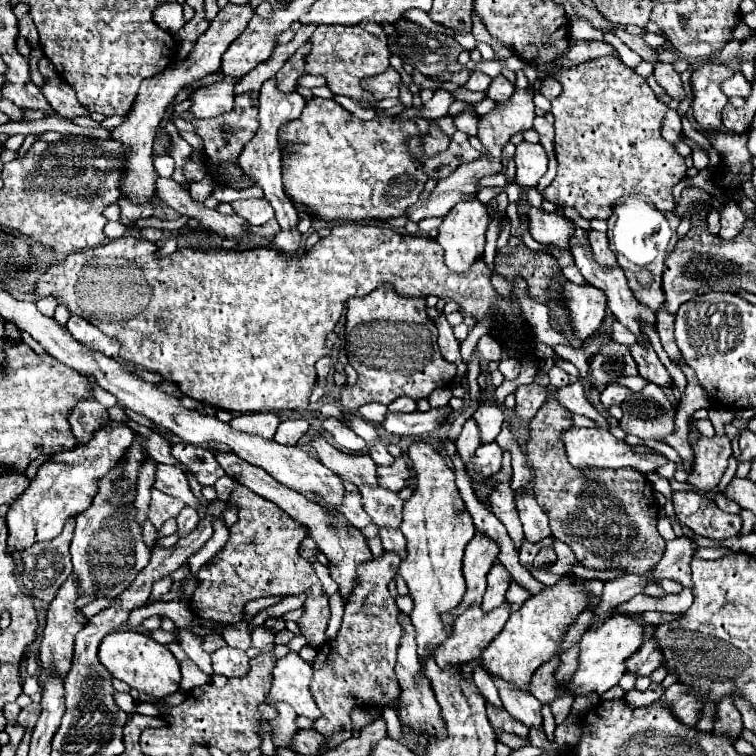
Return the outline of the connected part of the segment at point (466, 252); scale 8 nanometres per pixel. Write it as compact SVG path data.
M479 199L459 203L459 205L455 205L455 209L451 209L443 217L443 223L437 229L439 235L437 235L435 241L445 249L445 265L451 271L455 271L455 273L457 271L467 271L473 265L473 261L483 255L487 225L489 225L489 215L487 215L485 205Z

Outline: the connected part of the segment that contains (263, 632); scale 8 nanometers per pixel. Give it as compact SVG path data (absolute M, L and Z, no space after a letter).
M257 627L257 629L253 631L251 639L253 639L253 647L257 647L257 649L263 649L263 647L267 647L269 643L273 643L273 639L275 639L275 633L273 633L271 629L267 629L267 627Z

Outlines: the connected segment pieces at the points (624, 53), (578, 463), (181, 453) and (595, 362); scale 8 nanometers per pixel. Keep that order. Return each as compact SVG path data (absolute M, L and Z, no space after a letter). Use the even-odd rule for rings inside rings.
M607 31L607 33L605 33L605 41L609 41L609 43L616 48L620 59L629 68L634 69L639 63L641 63L642 58L627 47L620 39L617 39L613 31Z
M569 427L563 431L563 445L567 451L567 459L573 467L609 467L609 469L619 469L619 467L633 467L639 469L641 473L649 473L653 469L659 469L659 455L657 453L635 453L625 441L615 439L609 431L603 431L599 427L595 429L585 429L585 427Z
M179 441L179 443L171 445L171 455L183 467L187 467L201 485L213 485L219 477L225 475L223 467L215 459L215 453L207 447Z
M607 343L601 351L589 361L591 379L595 383L617 383L619 377L637 375L637 365L629 353L629 347L619 343Z

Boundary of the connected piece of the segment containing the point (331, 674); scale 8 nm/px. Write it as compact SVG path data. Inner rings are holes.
M383 553L379 559L371 559L363 569L359 569L359 585L355 585L355 593L351 593L351 601L345 603L345 615L341 629L337 633L335 641L325 641L317 649L317 657L313 661L313 681L311 681L311 695L321 709L321 717L313 721L313 729L325 737L325 743L319 747L319 755L335 749L341 741L351 737L351 711L361 707L373 707L373 705L387 705L399 697L399 685L395 679L395 661L397 661L397 649L403 639L403 627L399 623L399 607L395 599L389 595L387 585L395 577L391 567L397 567L401 559L395 557L395 553Z

